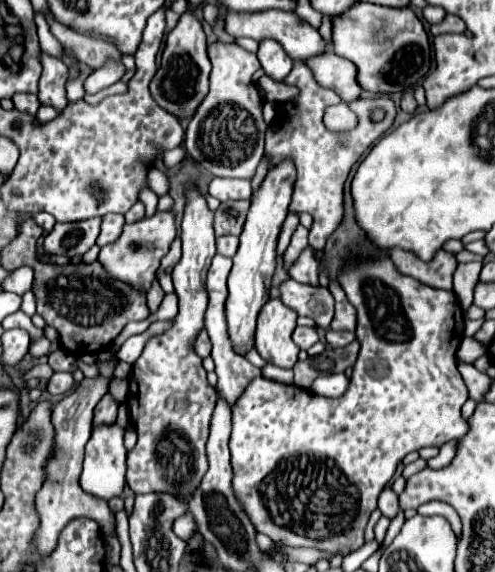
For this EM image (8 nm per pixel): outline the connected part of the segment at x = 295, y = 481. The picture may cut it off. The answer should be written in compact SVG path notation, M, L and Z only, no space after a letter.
M379 251L373 257L345 259L341 271L337 273L337 281L343 287L343 291L347 293L349 303L357 309L357 331L355 333L361 343L361 351L359 351L359 357L353 367L351 381L349 381L349 389L341 397L327 399L327 397L315 395L307 389L301 391L301 387L297 387L297 385L285 385L285 383L277 383L277 381L271 381L265 377L257 377L249 383L249 387L245 389L245 393L233 407L233 433L231 433L229 449L231 449L231 465L235 471L235 477L233 477L235 493L259 533L265 533L273 541L283 543L287 547L317 547L317 549L337 551L341 555L347 555L363 545L363 529L367 525L369 513L377 507L377 497L379 497L381 489L385 489L385 485L391 481L401 459L409 451L419 451L421 447L441 447L451 439L465 437L465 433L469 431L469 423L461 417L461 405L467 401L467 389L465 389L461 373L457 369L457 349L463 339L465 317L463 317L461 305L457 303L455 293L425 287L417 279L401 275L385 251Z

